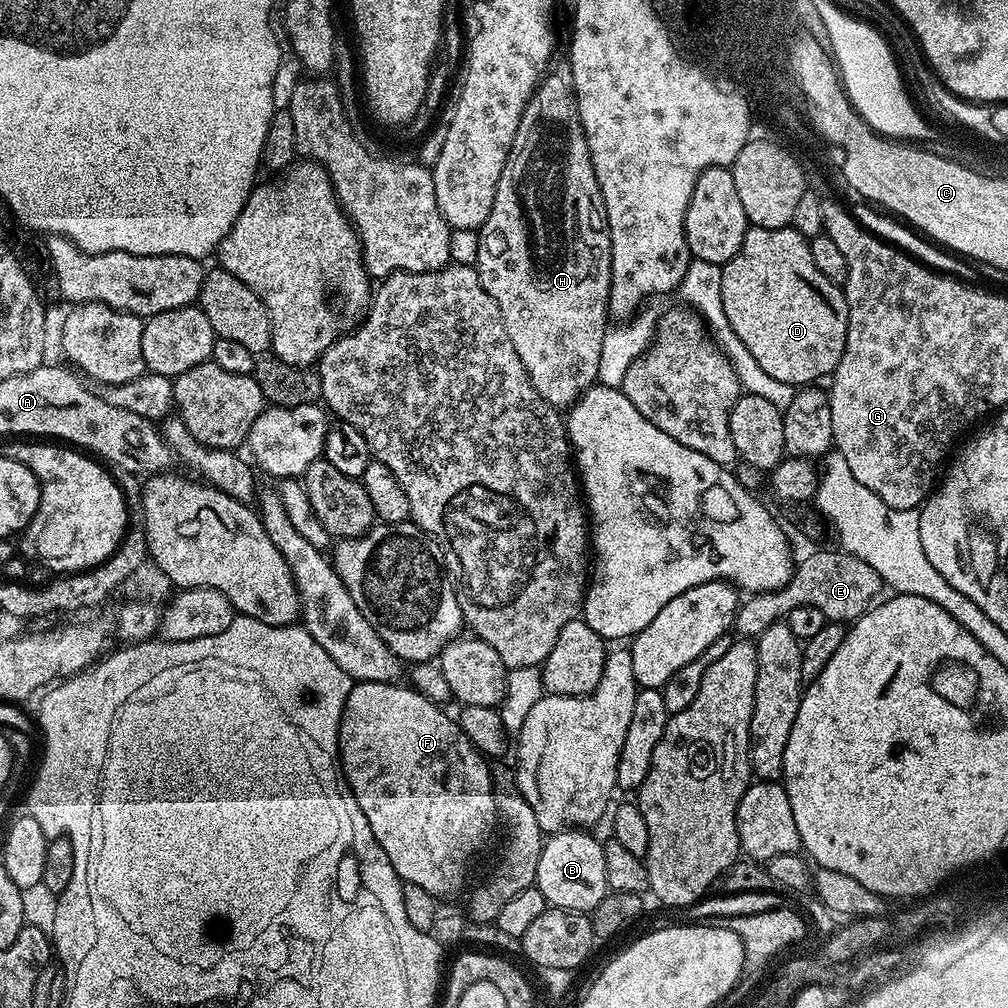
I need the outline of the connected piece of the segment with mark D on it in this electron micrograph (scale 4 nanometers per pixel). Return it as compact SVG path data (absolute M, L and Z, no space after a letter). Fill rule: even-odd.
M791 226L786 228L749 227L748 233L742 238L742 246L738 250L738 254L734 254L734 258L730 258L728 263L721 267L720 273L722 274L722 310L734 330L734 334L738 334L738 338L742 338L742 346L746 346L746 350L750 350L750 358L754 358L754 362L758 362L758 366L762 366L762 370L766 370L766 374L770 374L770 378L778 378L778 382L786 382L793 386L812 386L820 382L818 380L823 376L824 379L831 377L832 373L836 371L838 362L842 358L842 350L846 346L848 307L843 287L830 282L830 278L826 278L826 274L822 274L822 270L818 270L818 266L814 266L814 258L810 254L809 237L803 236L801 232L797 232Z

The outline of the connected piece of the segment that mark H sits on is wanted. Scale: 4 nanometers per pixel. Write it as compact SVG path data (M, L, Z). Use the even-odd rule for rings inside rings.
M553 67L545 75L540 85L536 87L535 94L528 100L526 110L522 110L522 118L518 122L518 130L514 134L514 142L510 146L510 154L506 158L506 166L502 166L502 178L498 178L494 206L490 210L486 222L478 230L480 234L478 258L474 267L486 294L490 294L490 298L494 298L494 302L502 314L506 334L510 334L510 342L514 342L514 350L518 350L518 358L522 358L522 366L526 366L534 390L538 390L538 394L542 394L542 398L546 398L546 402L550 402L554 407L567 410L576 403L576 399L586 389L598 381L602 342L610 327L608 299L612 289L612 239L608 229L602 190L598 186L598 178L594 174L594 162L590 158L590 150L586 146L586 134L582 130L582 118L578 114L576 91L572 85L572 70L571 67L563 67Z

